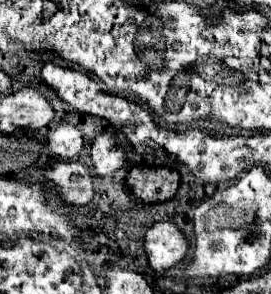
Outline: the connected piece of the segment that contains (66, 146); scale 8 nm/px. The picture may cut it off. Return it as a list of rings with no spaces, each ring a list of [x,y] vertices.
[[[58,125],[48,135],[48,147],[64,161],[72,161],[84,149],[84,135],[74,125]]]

